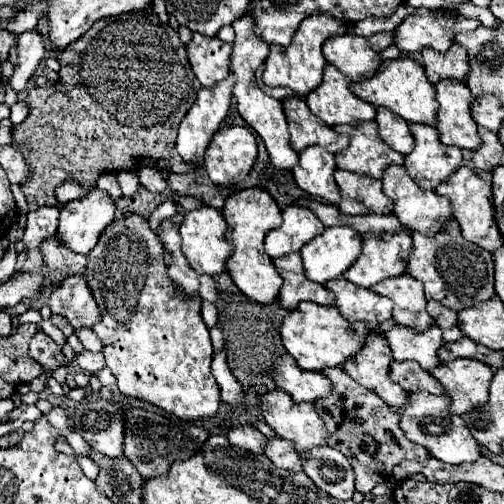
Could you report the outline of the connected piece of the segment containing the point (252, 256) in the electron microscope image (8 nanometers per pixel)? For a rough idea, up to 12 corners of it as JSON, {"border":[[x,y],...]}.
{"border":[[256,186],[224,204],[234,244],[226,268],[260,304],[276,302],[282,276],[264,238],[282,210]]}

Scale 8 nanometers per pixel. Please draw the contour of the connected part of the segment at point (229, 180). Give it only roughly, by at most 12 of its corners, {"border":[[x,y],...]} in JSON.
{"border":[[222,128],[204,168],[216,186],[236,186],[256,162],[248,128]]}

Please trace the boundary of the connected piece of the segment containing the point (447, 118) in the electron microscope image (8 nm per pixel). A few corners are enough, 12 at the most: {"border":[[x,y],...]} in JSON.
{"border":[[464,82],[436,88],[438,134],[446,146],[474,152],[482,140]]}

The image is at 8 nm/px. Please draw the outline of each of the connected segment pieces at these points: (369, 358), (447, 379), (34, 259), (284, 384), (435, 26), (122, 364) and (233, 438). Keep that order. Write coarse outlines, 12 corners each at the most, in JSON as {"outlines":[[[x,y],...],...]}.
{"outlines":[[[370,336],[344,364],[364,388],[390,406],[410,394],[388,378],[392,362],[384,336]],[[456,358],[430,372],[452,400],[468,414],[488,400],[496,370]],[[58,208],[28,214],[22,236],[28,260],[22,270],[42,264],[38,244],[58,230]],[[284,356],[276,384],[296,402],[316,402],[334,392],[322,372],[302,370]],[[418,8],[396,30],[392,46],[446,52],[456,16]],[[132,212],[88,252],[122,394],[188,422],[220,388],[198,296]],[[254,426],[232,428],[230,444],[254,454],[264,452],[266,436]]]}

